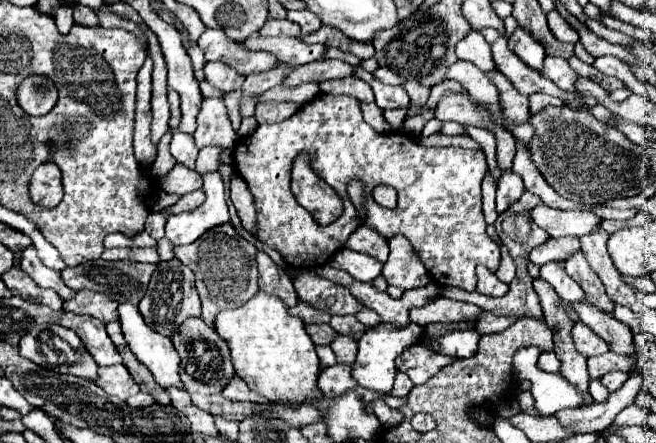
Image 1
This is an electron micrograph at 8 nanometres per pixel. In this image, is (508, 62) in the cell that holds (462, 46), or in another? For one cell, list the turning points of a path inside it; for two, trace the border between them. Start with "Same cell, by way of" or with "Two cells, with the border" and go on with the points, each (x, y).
Two cells, with the border (478, 30), (478, 32), (485, 38), (485, 41), (487, 41), (487, 43), (491, 46), (493, 61), (495, 61), (496, 63), (496, 70)

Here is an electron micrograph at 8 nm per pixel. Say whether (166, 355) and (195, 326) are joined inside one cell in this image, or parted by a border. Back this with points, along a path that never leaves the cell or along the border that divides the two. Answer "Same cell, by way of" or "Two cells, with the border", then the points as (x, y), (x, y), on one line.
Two cells, with the border (171, 338), (173, 347), (175, 347), (175, 349), (177, 350), (177, 353), (179, 354), (181, 360), (180, 378), (182, 381), (182, 388)

